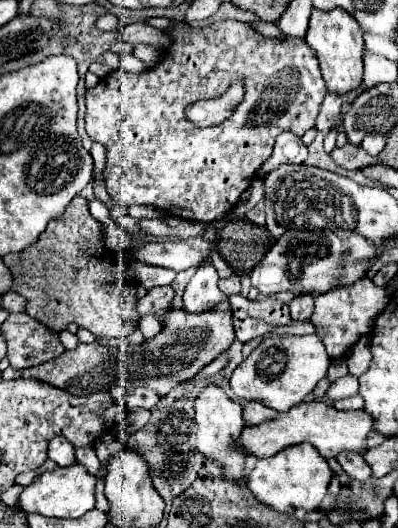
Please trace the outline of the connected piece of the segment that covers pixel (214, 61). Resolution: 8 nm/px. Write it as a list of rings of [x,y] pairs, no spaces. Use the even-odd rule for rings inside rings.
[[[234,20],[214,22],[212,26],[200,28],[200,30],[198,28],[190,28],[190,26],[182,24],[182,22],[176,22],[176,28],[170,30],[170,36],[172,36],[172,44],[170,44],[168,50],[164,50],[162,60],[154,68],[148,68],[142,74],[130,74],[130,72],[124,72],[124,70],[114,70],[108,76],[104,76],[98,82],[98,86],[86,90],[84,124],[86,124],[86,134],[90,136],[90,140],[100,142],[106,148],[104,184],[106,184],[106,190],[108,190],[112,202],[116,202],[116,204],[128,204],[128,206],[150,204],[150,206],[154,206],[154,208],[158,208],[158,210],[162,210],[162,212],[166,212],[170,216],[178,216],[178,218],[184,218],[184,220],[190,220],[190,222],[202,222],[202,224],[206,224],[206,222],[212,222],[212,220],[224,216],[228,210],[232,210],[240,202],[242,192],[248,190],[250,184],[252,184],[252,180],[256,178],[258,168],[270,158],[278,134],[292,132],[296,136],[302,136],[306,130],[310,130],[316,124],[316,116],[318,116],[320,104],[322,104],[322,100],[324,100],[324,96],[326,96],[328,90],[326,90],[326,84],[322,80],[322,74],[320,74],[314,50],[308,48],[308,44],[304,44],[304,40],[294,40],[294,38],[286,38],[284,42],[272,40],[272,38],[266,38],[266,36],[258,34],[248,24],[234,22]],[[236,78],[244,78],[246,80],[244,102],[218,126],[212,126],[212,128],[196,128],[196,126],[192,126],[190,120],[184,114],[186,106],[190,106],[190,104],[194,104],[198,100],[210,100],[210,98],[222,96],[228,90],[230,82],[236,80]]]

